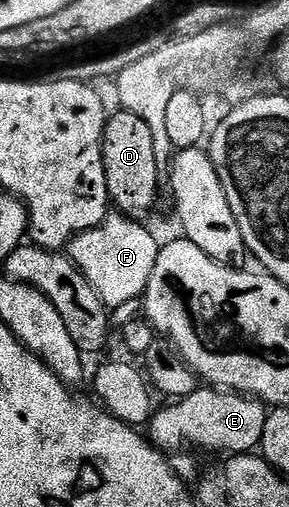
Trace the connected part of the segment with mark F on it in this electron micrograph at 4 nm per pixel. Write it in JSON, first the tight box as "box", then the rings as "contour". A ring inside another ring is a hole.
{"box":[66,214,162,310],"contour":[[[110,214],[98,226],[74,237],[66,249],[68,259],[73,260],[86,282],[90,282],[96,291],[97,298],[109,310],[123,309],[131,300],[140,300],[148,289],[148,279],[154,262],[158,262],[162,244],[144,227],[148,226],[128,216]]]}

